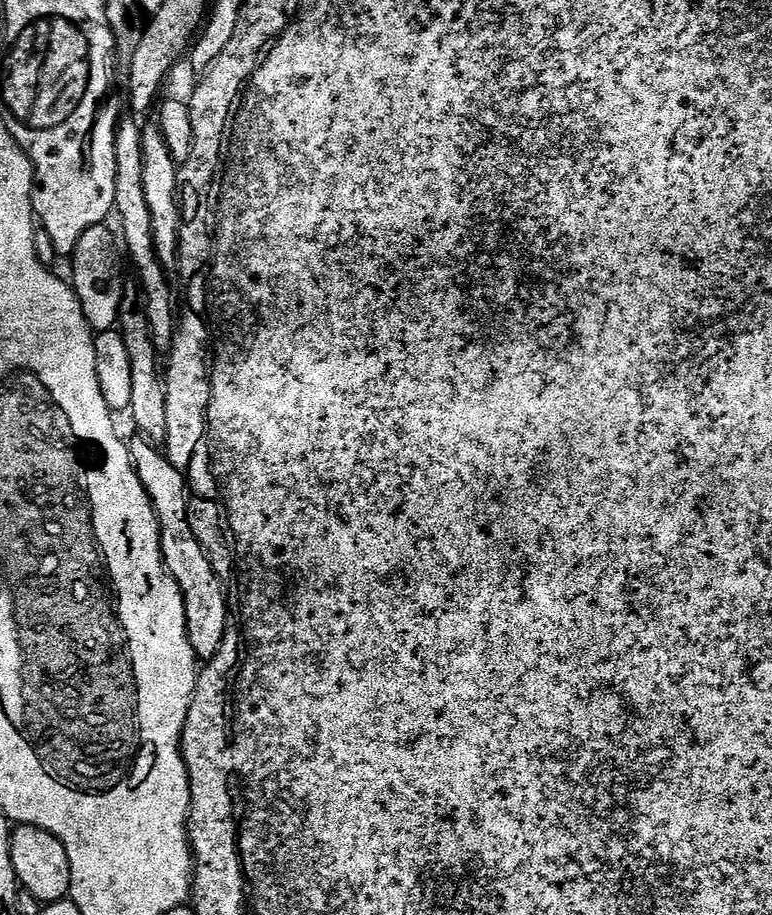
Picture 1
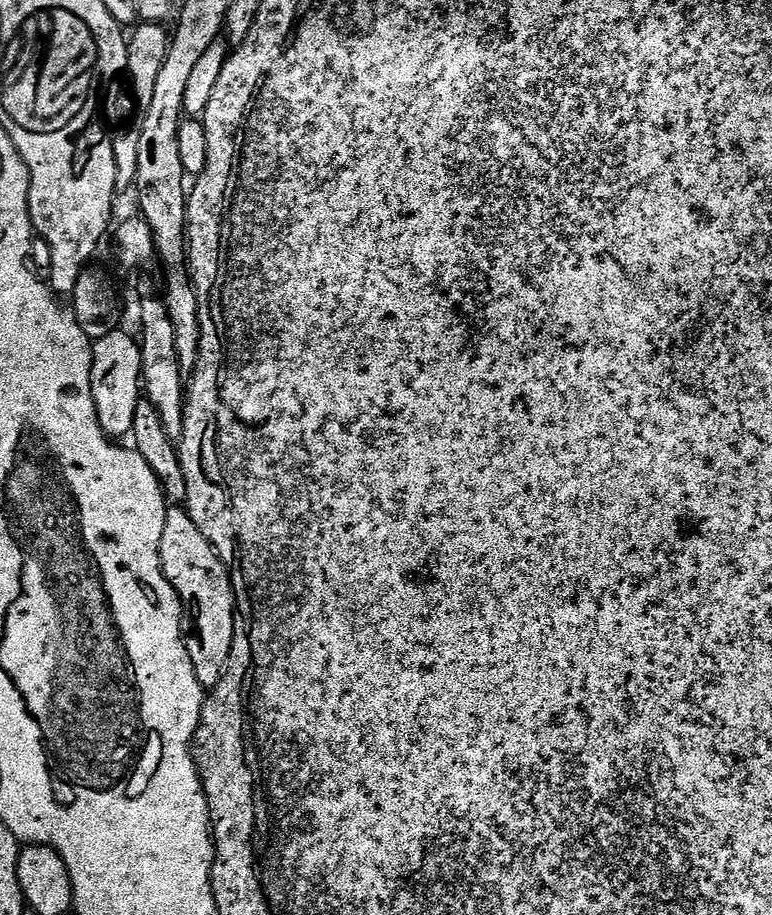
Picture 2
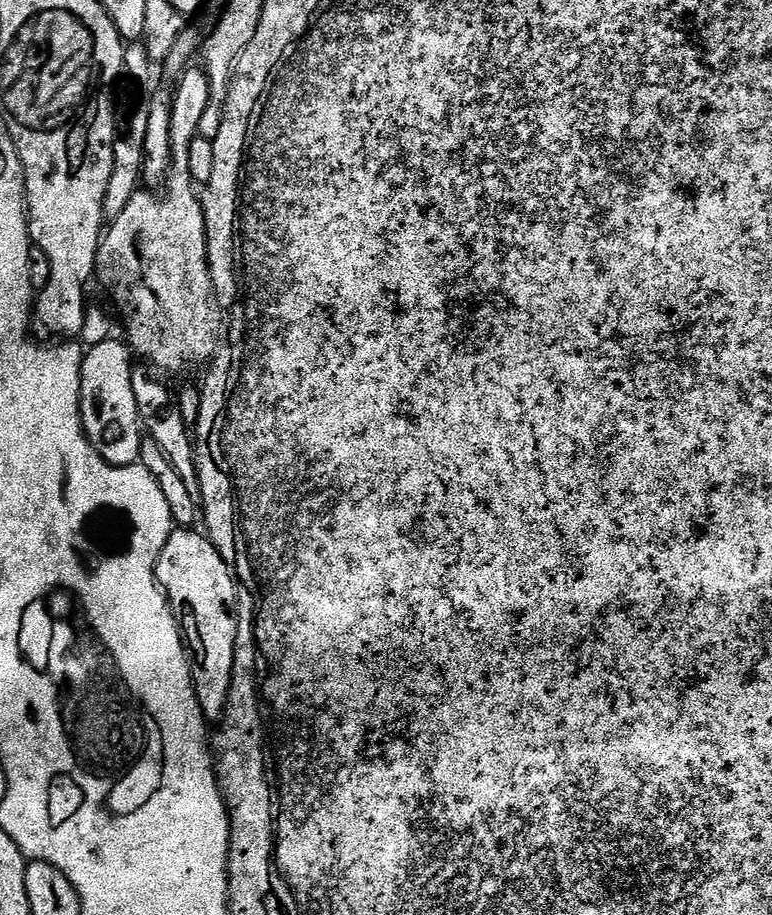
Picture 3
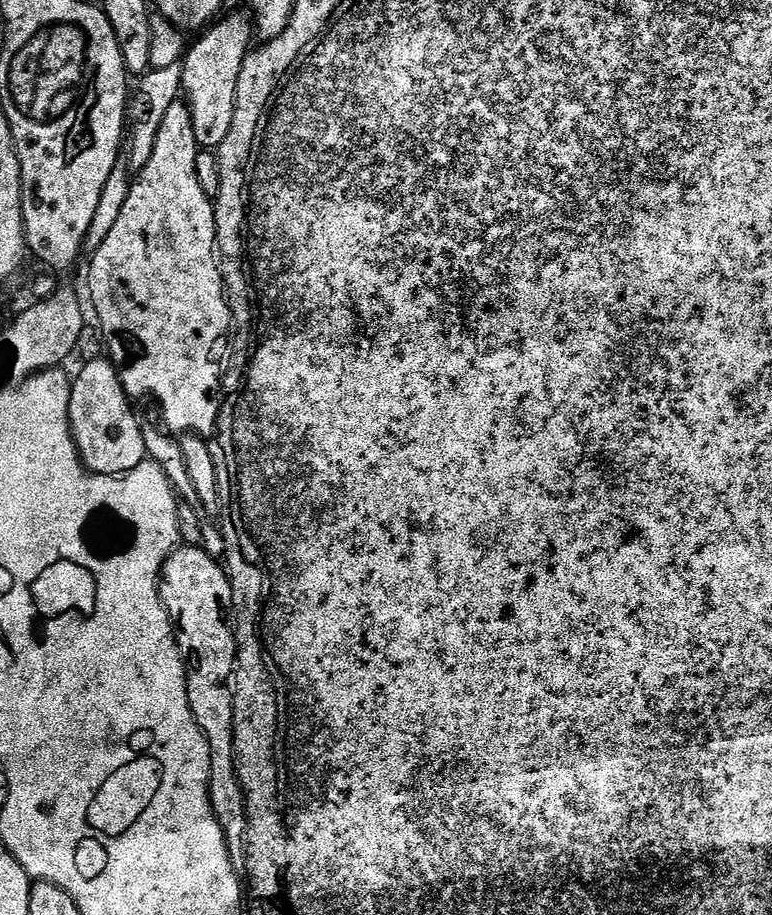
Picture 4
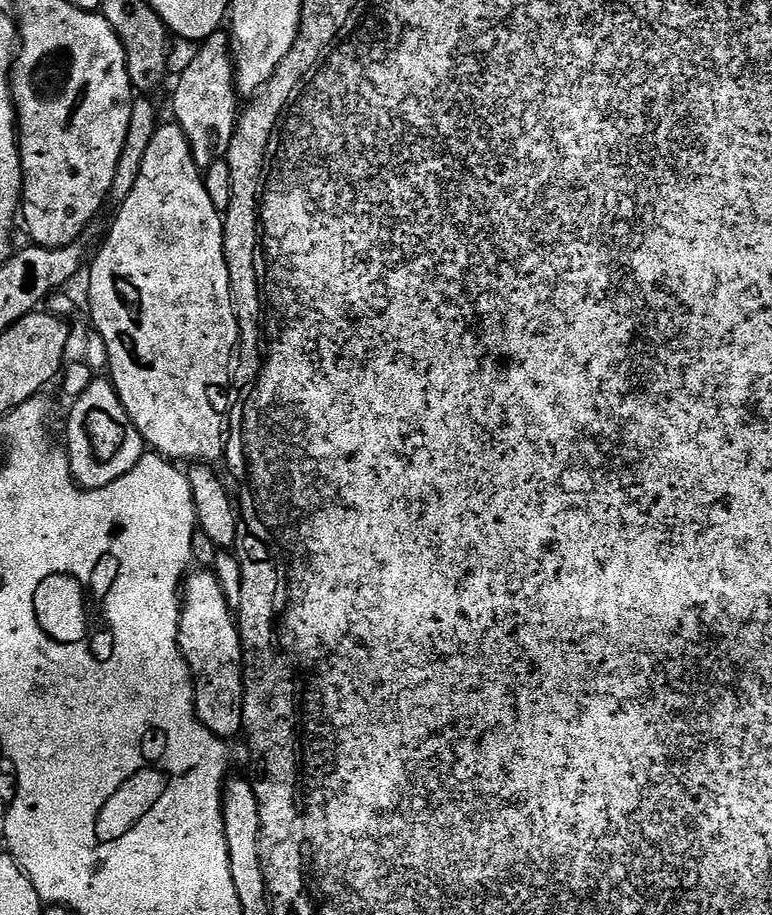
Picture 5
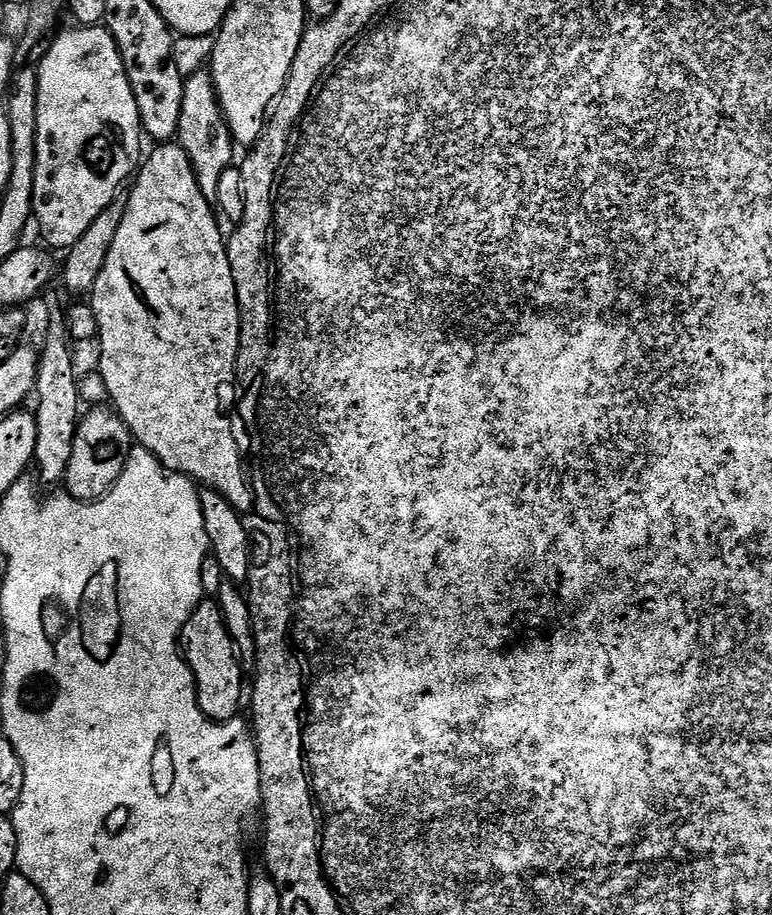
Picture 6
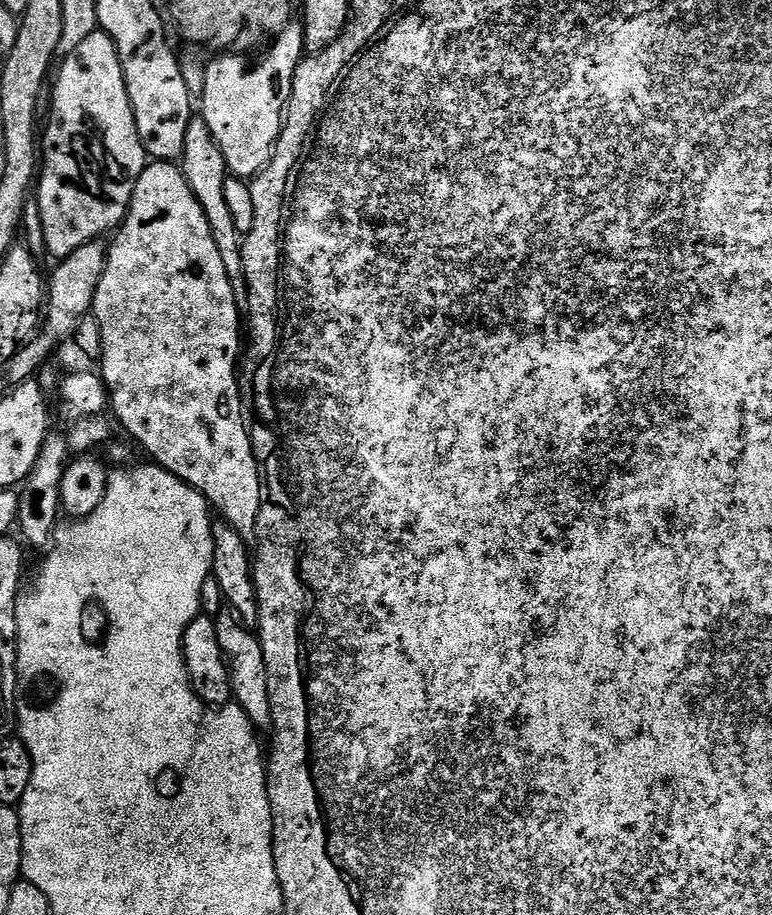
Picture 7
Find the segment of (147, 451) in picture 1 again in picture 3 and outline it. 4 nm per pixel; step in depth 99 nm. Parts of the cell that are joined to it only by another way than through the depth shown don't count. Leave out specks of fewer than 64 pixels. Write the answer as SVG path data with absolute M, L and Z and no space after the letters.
M181 527L173 530L166 546L162 546L162 554L156 563L156 579L168 597L168 606L180 628L192 669L192 685L196 691L198 706L205 721L216 722L223 717L232 685L236 649L236 581L233 569L229 561L224 559L221 549L203 531L196 531Z

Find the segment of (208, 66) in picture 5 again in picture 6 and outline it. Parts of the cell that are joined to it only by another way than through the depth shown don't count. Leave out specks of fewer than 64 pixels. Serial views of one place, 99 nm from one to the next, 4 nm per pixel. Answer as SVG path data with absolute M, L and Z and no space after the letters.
M201 70L185 79L182 90L182 114L178 122L178 143L186 150L194 166L194 174L198 178L202 194L208 201L215 201L222 174L234 164L232 160L234 141L224 115L220 113L220 103L216 97L211 71Z

